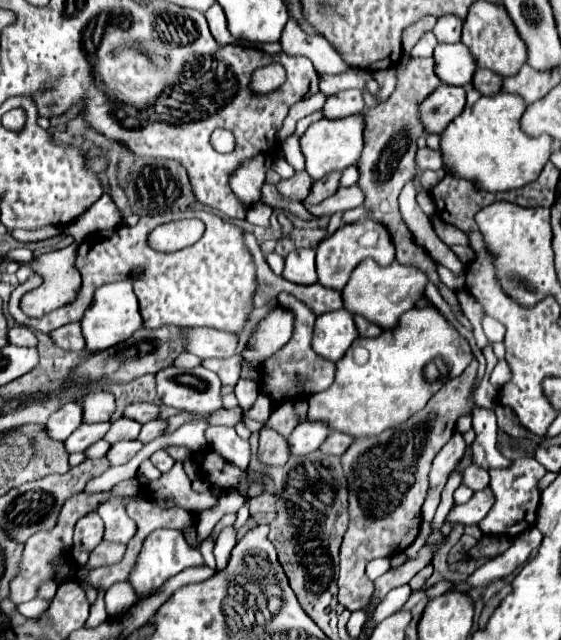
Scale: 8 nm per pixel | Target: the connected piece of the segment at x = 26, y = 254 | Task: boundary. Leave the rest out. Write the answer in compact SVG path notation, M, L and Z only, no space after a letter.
M28 247L14 249L14 251L10 251L10 253L8 253L8 257L10 257L10 259L14 259L14 261L22 261L22 263L30 263L30 261L34 261L34 259L36 259L36 257L34 257L34 253L32 253Z

